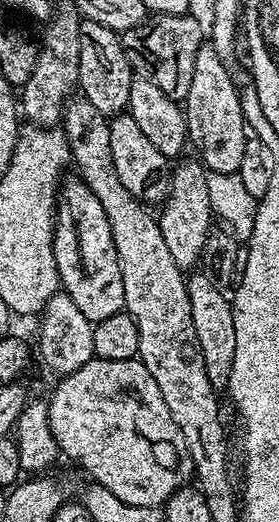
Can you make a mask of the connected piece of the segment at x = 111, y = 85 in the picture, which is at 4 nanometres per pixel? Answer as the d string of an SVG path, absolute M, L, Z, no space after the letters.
M88 18L82 19L80 45L82 53L79 59L79 92L95 110L99 110L106 118L124 113L131 98L131 82L135 69L129 65L130 53L126 51L118 33Z

